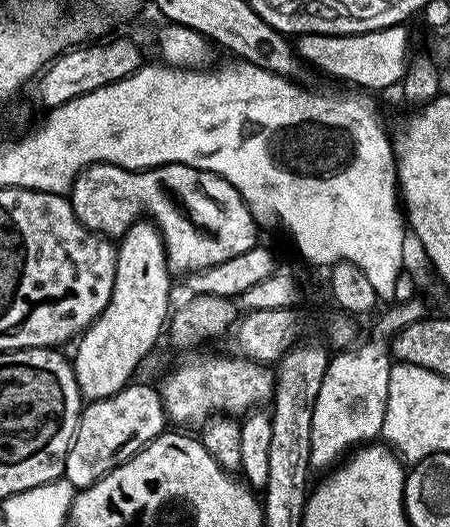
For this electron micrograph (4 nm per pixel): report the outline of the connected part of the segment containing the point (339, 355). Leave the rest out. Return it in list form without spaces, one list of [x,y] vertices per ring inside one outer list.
[[[419,300],[406,303],[402,308],[400,314],[395,314],[391,308],[387,309],[372,326],[367,341],[342,349],[330,357],[311,420],[309,465],[312,469],[330,469],[347,448],[352,449],[374,441],[382,433],[389,374],[393,365],[390,348],[392,338],[411,322],[426,319],[428,315],[424,304]]]

